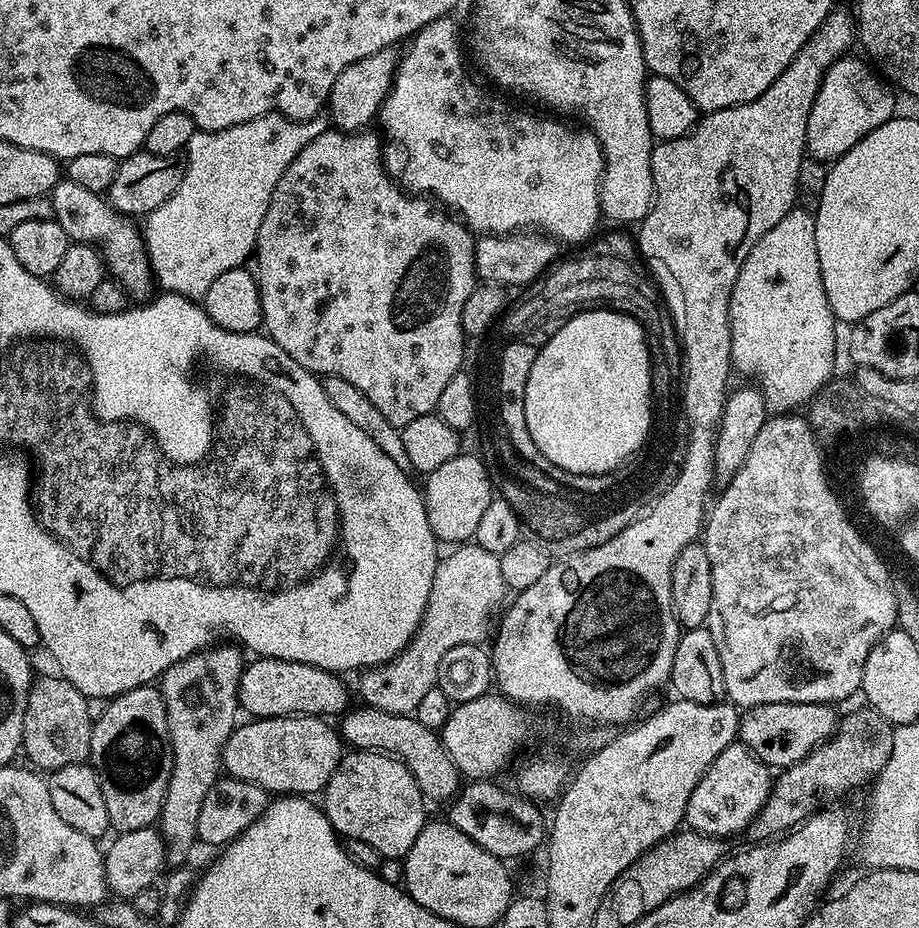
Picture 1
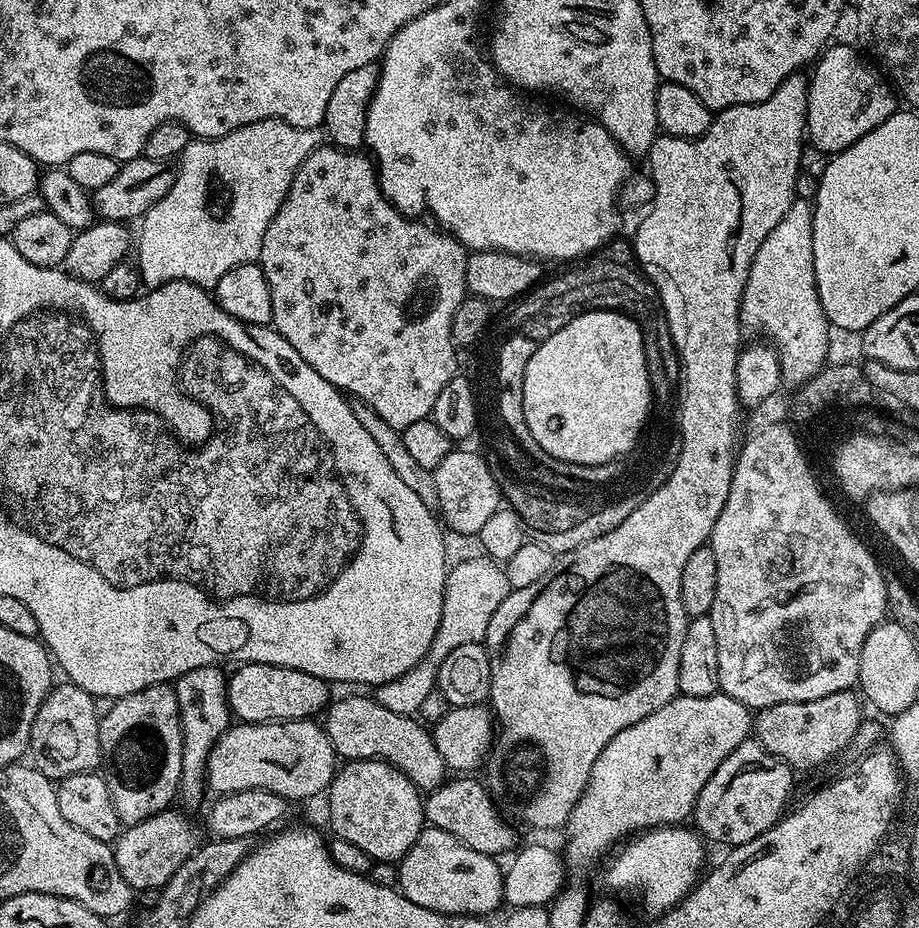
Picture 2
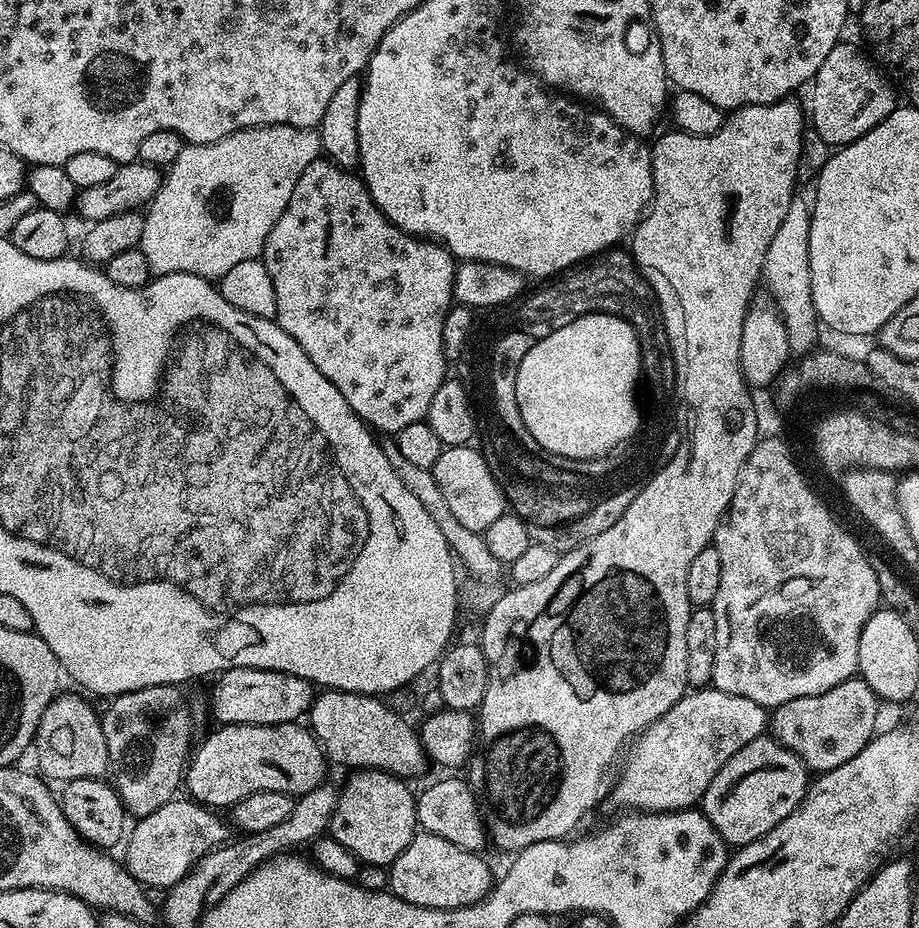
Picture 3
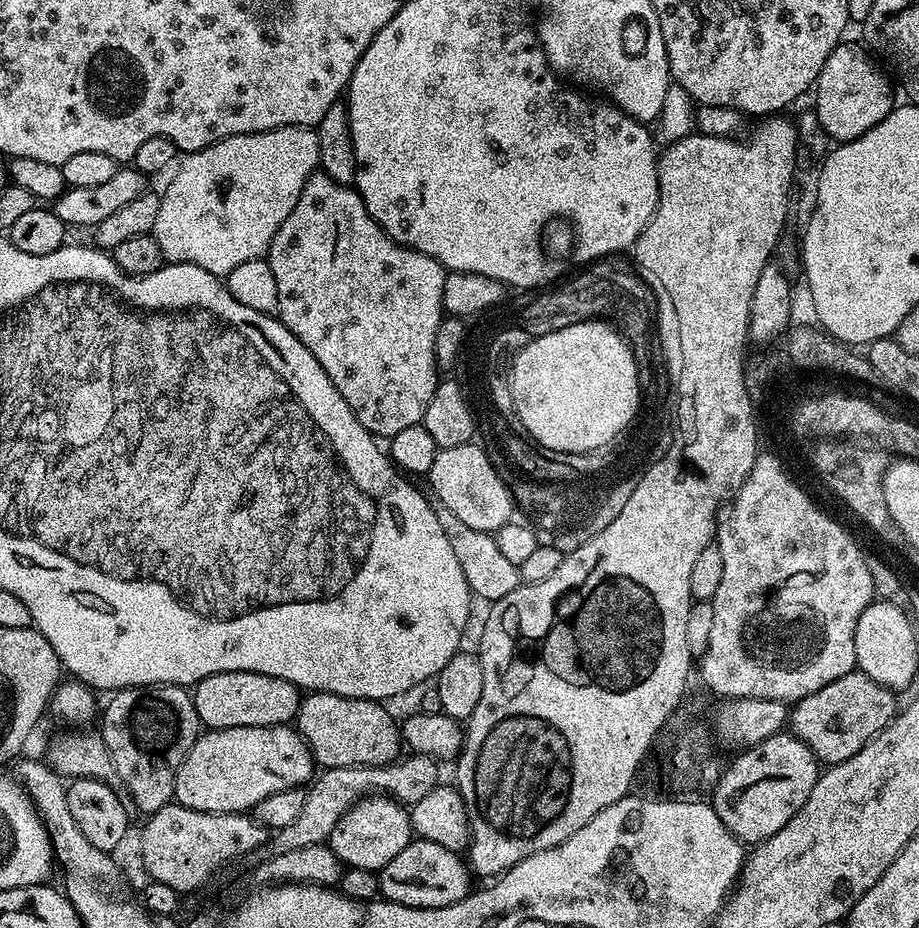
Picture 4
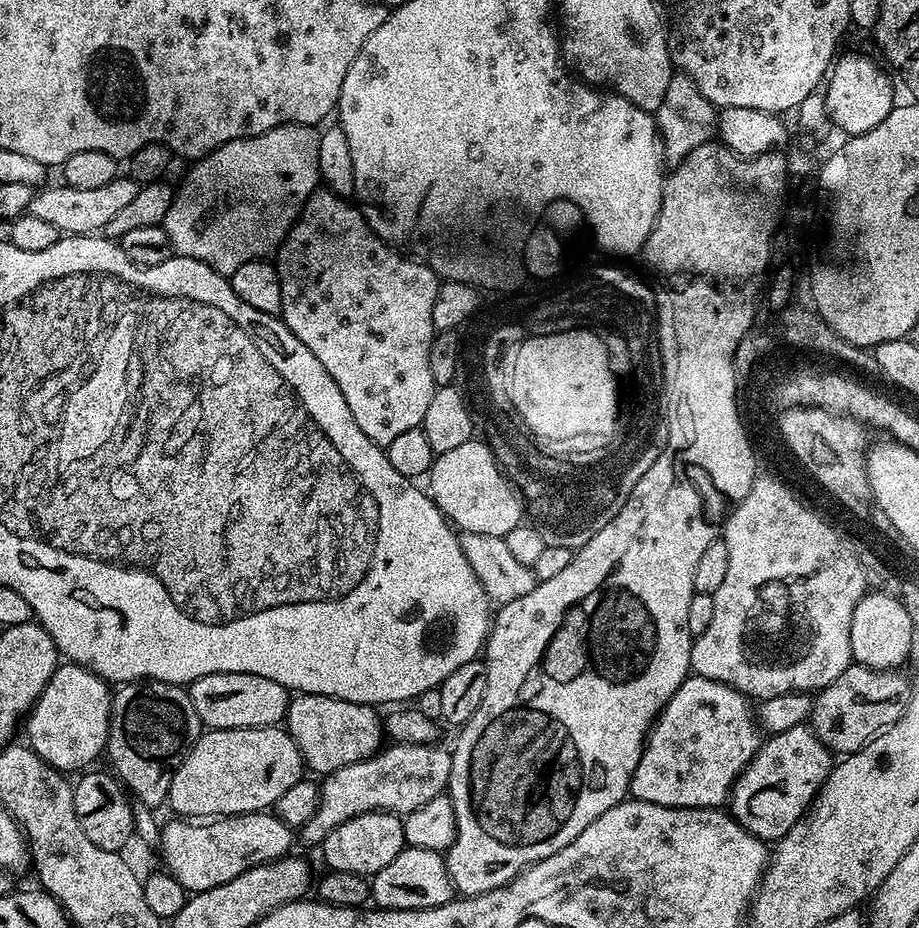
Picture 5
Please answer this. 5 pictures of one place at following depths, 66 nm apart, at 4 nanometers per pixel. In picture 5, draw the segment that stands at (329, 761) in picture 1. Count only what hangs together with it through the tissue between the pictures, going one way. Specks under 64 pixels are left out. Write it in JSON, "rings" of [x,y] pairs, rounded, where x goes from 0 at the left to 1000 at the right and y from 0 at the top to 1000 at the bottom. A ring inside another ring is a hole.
{"rings":[[[308,783],[236,784],[223,788],[185,843],[181,863],[196,881],[243,881],[295,872],[332,835],[333,824]]]}

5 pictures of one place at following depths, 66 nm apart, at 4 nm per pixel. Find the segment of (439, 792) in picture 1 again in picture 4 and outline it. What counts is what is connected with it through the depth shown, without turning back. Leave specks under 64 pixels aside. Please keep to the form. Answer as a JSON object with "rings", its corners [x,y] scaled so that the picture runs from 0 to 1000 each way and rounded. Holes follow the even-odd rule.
{"rings":[[[335,746],[328,753],[320,783],[335,801],[339,818],[349,829],[406,828],[424,823],[436,814],[435,780],[417,758],[376,752],[358,746]]]}

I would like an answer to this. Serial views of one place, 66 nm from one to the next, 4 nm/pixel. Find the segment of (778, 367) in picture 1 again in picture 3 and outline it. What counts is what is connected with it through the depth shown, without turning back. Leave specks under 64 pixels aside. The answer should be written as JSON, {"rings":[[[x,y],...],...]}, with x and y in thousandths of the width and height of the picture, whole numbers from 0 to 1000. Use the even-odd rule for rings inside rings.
{"rings":[[[871,209],[863,210],[860,218],[860,226],[855,226],[855,235],[851,244],[847,244],[847,252],[842,252],[842,261],[838,261],[838,269],[831,279],[831,291],[829,294],[830,305],[836,305],[835,314],[844,330],[849,334],[849,339],[853,342],[853,350],[857,357],[857,374],[863,380],[878,381],[889,374],[890,346],[886,325],[884,324],[884,314],[881,313],[881,239],[884,238],[884,226],[880,217],[874,216]]]}

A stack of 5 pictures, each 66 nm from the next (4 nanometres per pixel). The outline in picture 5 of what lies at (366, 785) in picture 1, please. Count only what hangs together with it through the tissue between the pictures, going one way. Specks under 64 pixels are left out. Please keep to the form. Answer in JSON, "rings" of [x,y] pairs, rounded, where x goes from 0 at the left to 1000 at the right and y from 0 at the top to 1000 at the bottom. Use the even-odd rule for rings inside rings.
{"rings":[[[399,875],[390,877],[372,890],[359,894],[350,911],[353,927],[362,940],[380,940],[397,946],[409,943],[416,933],[424,933],[429,925],[442,913],[440,907],[440,885],[430,875]]]}

